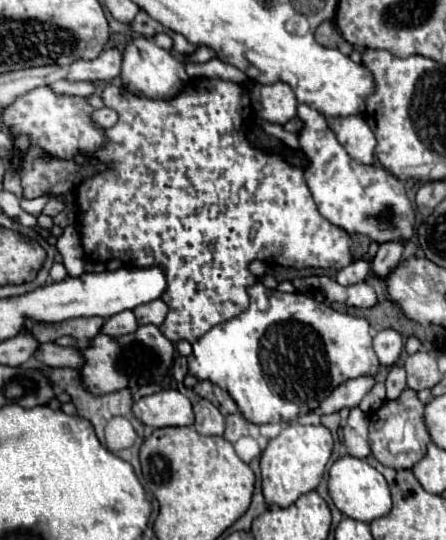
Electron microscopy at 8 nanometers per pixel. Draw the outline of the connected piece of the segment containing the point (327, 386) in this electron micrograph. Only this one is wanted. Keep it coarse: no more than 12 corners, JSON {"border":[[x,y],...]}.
{"border":[[263,283],[189,373],[249,423],[377,375],[371,327]]}

